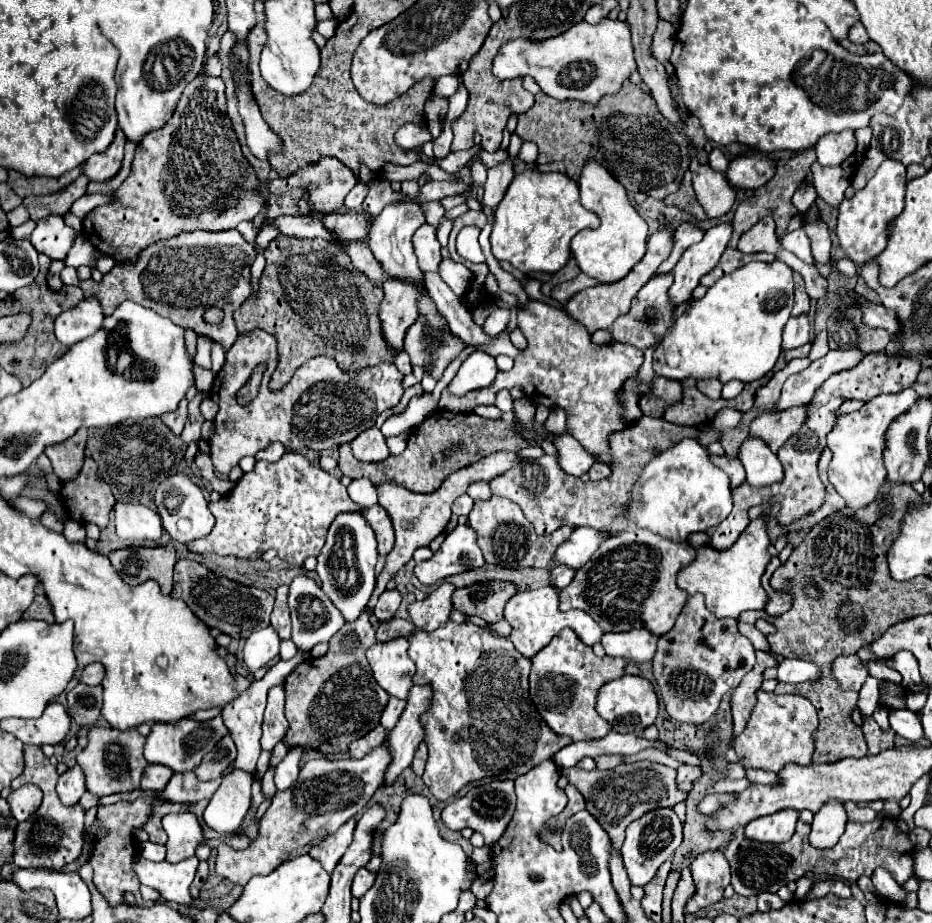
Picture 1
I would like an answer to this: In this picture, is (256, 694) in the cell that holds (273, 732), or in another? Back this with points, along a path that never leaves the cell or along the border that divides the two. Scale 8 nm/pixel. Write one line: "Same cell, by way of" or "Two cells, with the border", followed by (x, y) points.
Two cells, with the border (261, 750), (263, 716), (267, 703), (268, 691), (272, 687), (283, 685)

